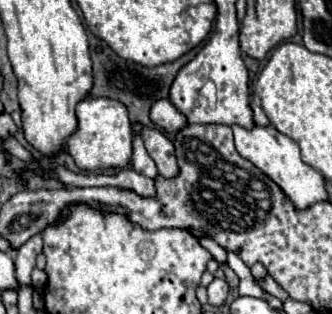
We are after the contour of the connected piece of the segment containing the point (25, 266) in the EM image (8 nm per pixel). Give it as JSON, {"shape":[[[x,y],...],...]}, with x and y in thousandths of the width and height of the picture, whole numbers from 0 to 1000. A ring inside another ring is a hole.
{"shape":[[[127,745],[96,752],[72,783],[54,790],[48,803],[48,892],[54,892],[54,917],[66,911],[90,911],[90,866],[108,847],[108,815],[127,803]]]}

